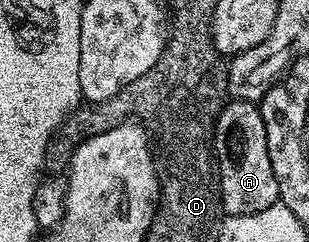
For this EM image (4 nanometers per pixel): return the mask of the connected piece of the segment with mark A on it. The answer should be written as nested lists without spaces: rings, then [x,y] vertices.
[[[235,99],[227,103],[214,127],[214,155],[222,187],[222,211],[227,217],[256,214],[279,203],[276,174],[272,174],[272,158],[268,158],[268,134],[257,103]]]

